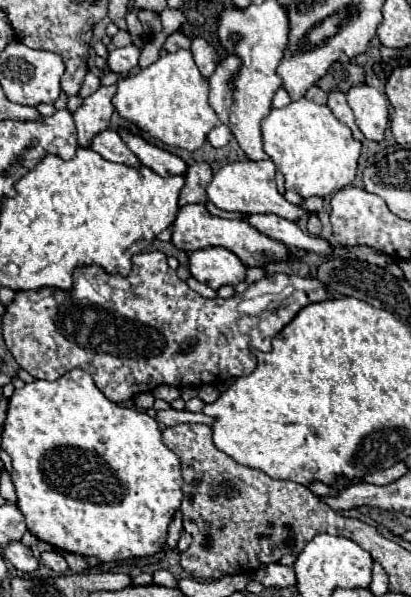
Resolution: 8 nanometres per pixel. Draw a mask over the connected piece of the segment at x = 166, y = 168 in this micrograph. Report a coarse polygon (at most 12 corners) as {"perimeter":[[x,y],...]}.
{"perimeter":[[129,128],[121,140],[139,162],[161,176],[185,174],[179,156],[149,144]]}

